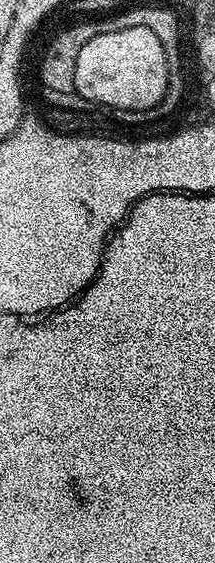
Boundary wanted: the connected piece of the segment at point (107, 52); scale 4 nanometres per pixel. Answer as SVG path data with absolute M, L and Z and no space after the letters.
M133 26L112 32L99 31L97 38L85 42L85 46L81 46L81 54L77 54L74 91L80 92L91 106L102 106L107 110L149 111L157 107L167 94L167 80L171 72L166 66L165 49L152 30Z

